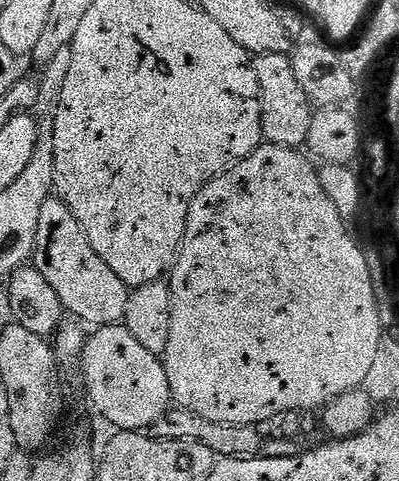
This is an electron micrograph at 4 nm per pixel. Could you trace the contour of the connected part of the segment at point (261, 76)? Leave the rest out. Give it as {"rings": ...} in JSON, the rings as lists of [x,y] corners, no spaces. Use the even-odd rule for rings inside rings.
{"rings":[[[263,53],[252,62],[252,66],[261,88],[262,138],[270,145],[300,150],[309,140],[315,106],[307,91],[303,91],[299,79],[295,79],[292,56]]]}

